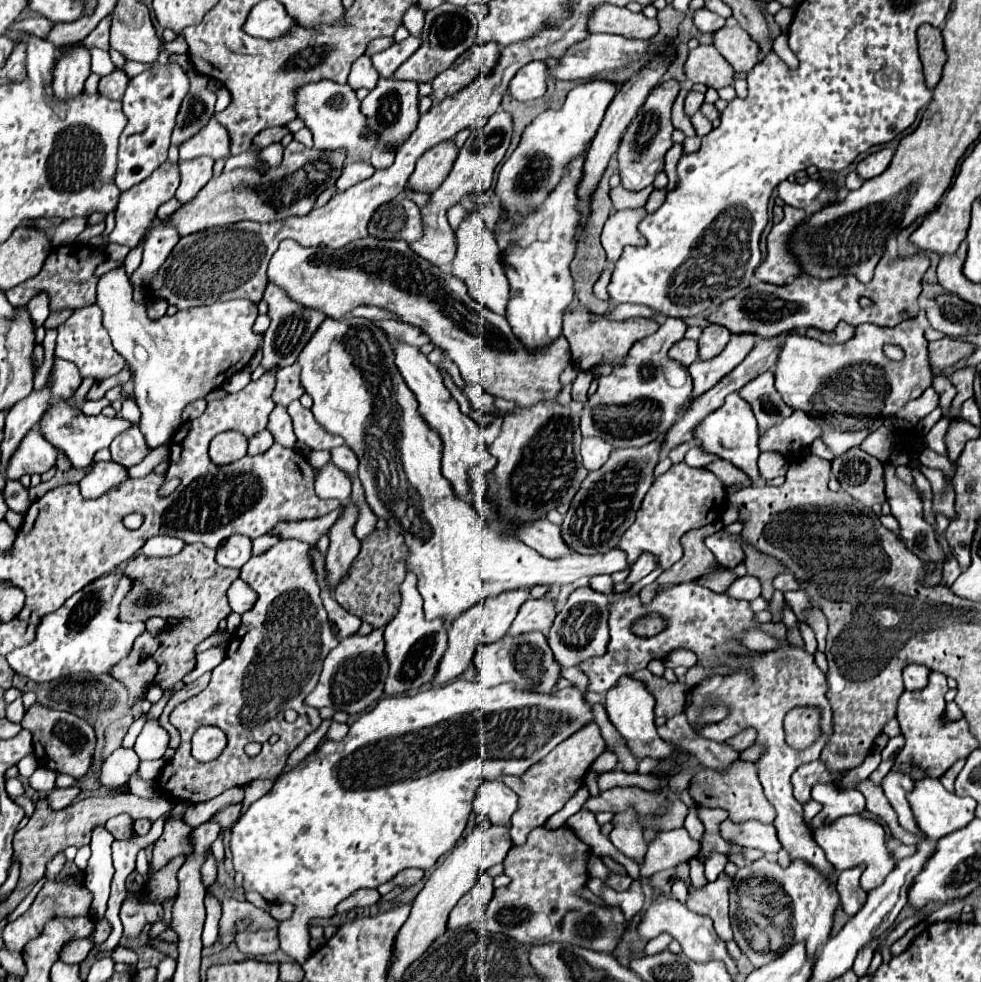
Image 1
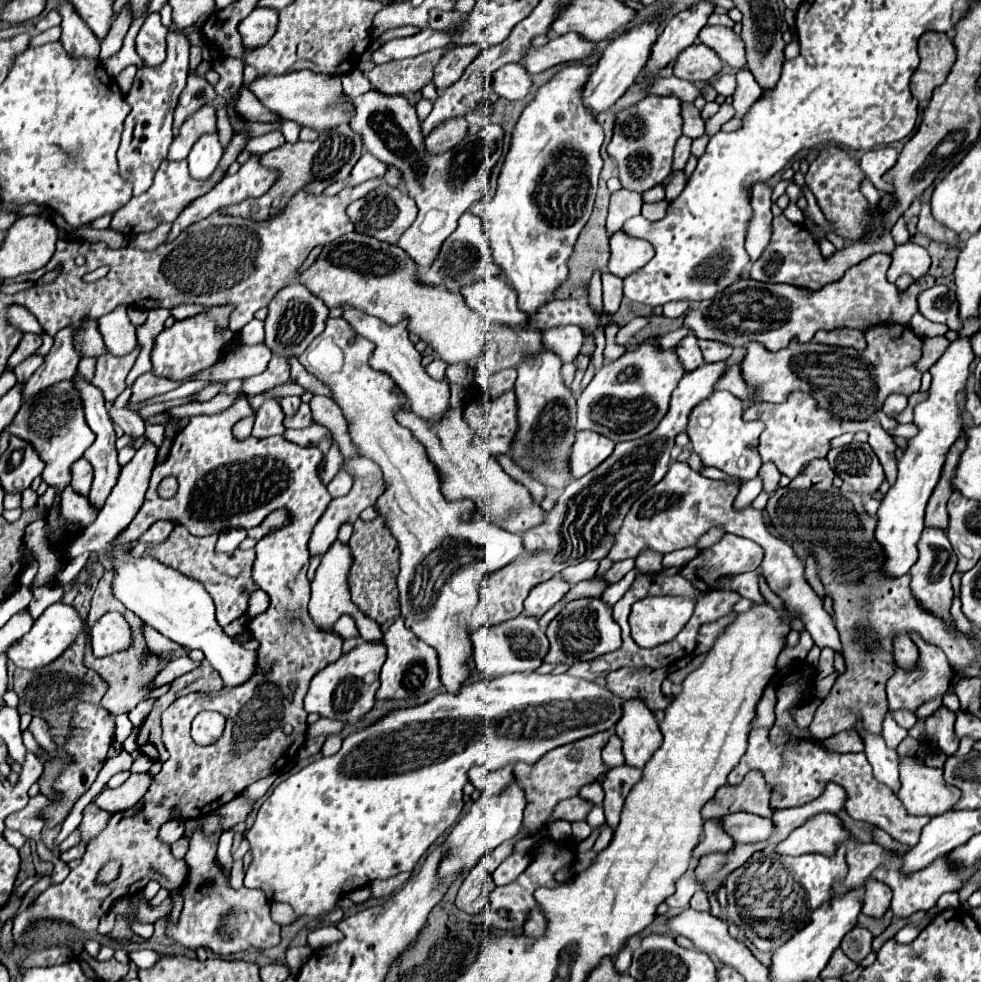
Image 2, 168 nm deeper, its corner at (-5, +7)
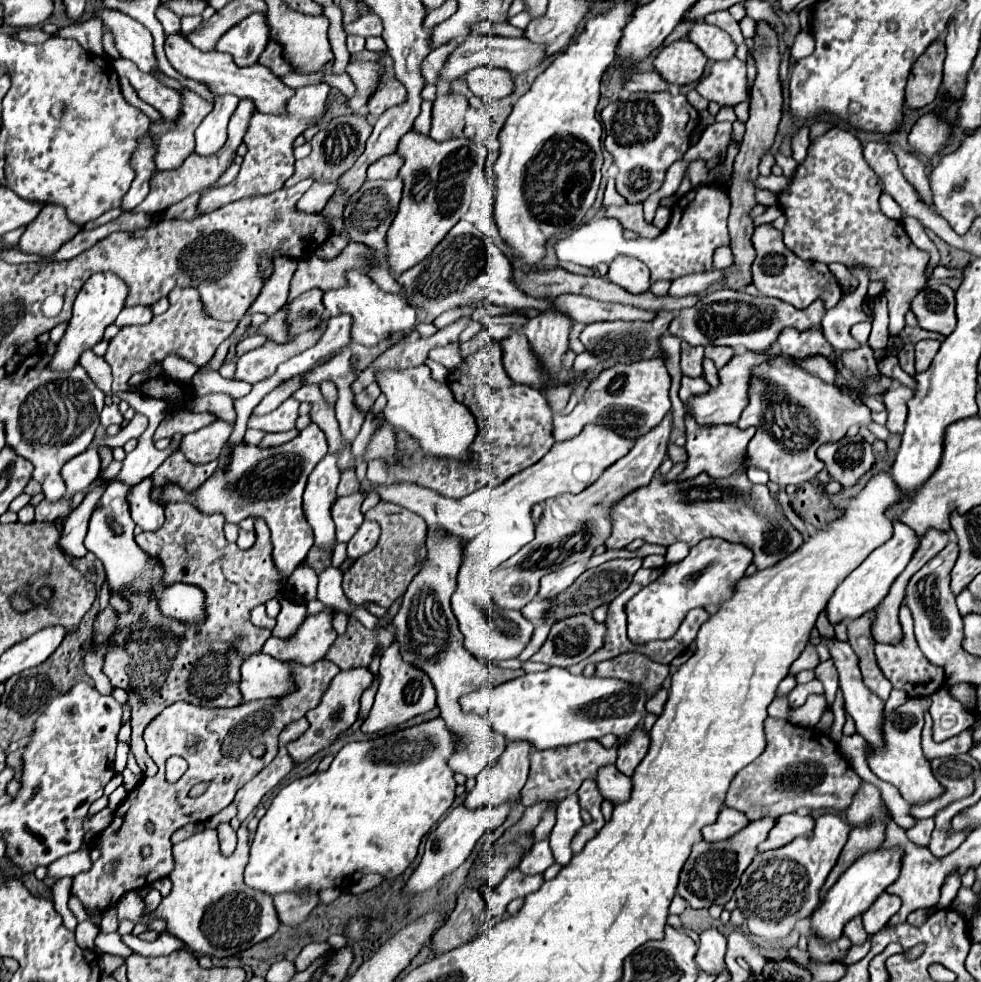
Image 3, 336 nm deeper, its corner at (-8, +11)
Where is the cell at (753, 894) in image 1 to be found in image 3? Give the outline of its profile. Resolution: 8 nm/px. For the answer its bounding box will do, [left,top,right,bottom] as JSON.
[735,814,853,942]

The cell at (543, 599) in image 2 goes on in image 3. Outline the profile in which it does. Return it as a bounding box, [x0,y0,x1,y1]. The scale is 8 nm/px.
[537,562,587,598]

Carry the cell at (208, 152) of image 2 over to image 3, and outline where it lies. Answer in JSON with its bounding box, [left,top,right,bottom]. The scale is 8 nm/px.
[195,94,239,156]

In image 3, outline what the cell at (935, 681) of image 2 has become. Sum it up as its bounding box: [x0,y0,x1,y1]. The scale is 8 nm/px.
[875,604,945,698]

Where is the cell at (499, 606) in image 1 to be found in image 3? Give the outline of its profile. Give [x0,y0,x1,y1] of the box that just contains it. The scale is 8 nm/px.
[491,410,673,610]

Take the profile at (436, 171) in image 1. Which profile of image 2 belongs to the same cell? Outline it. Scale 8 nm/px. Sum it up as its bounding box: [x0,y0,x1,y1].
[426,116,468,152]

